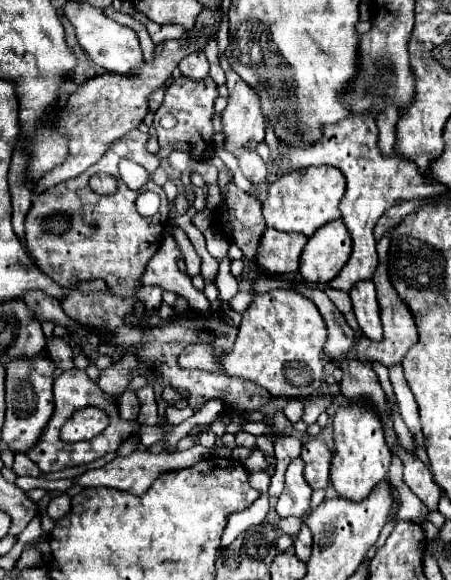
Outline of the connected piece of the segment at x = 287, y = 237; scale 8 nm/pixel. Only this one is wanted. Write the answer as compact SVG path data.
M265 229L257 251L257 263L263 271L275 275L297 273L299 257L305 245L307 245L307 237L303 233Z

